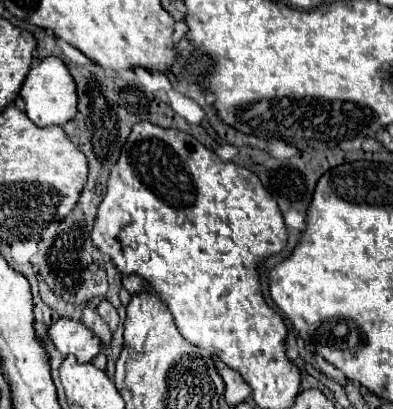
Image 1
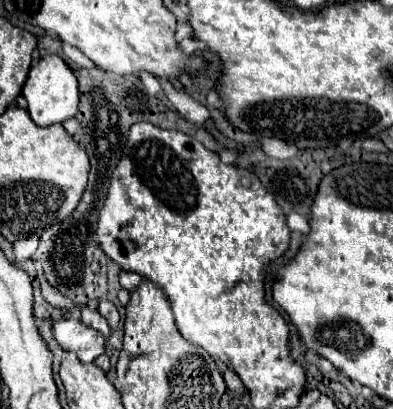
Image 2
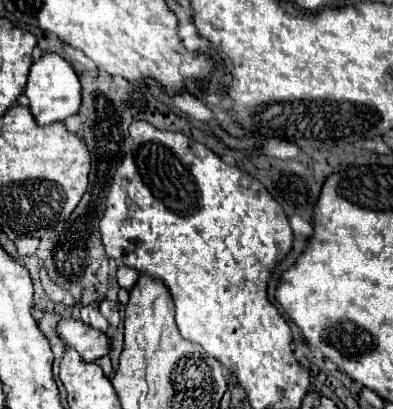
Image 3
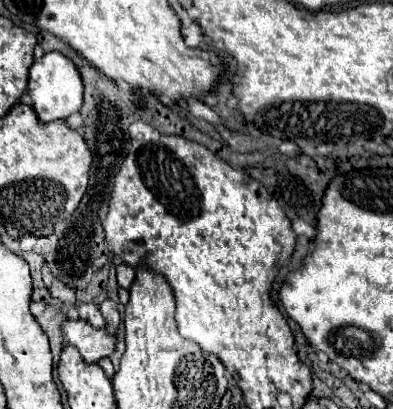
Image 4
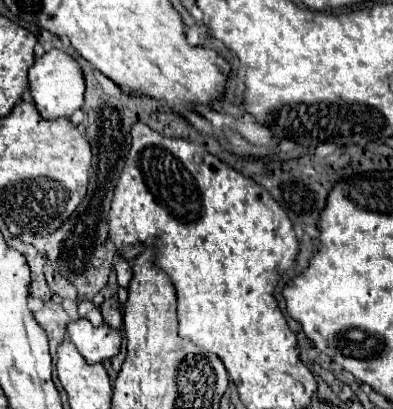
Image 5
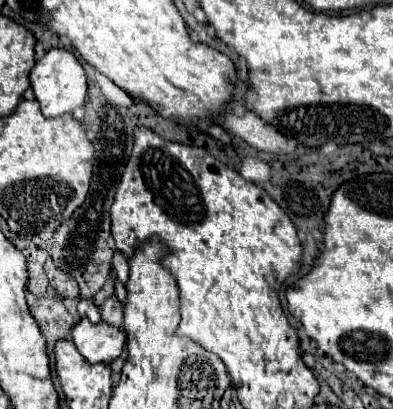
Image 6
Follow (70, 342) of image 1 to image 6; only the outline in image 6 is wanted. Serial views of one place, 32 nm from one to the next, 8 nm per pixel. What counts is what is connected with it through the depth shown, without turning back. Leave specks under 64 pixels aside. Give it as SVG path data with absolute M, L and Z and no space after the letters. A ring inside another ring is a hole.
M82 318L78 324L72 326L70 340L88 362L110 364L122 354L126 336L120 328L112 328L104 322L90 324L86 318Z

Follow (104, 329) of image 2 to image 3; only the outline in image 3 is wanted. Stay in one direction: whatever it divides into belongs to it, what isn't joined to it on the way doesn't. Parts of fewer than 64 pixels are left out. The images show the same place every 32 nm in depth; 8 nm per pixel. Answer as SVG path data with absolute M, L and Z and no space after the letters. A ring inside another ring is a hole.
M82 306L80 312L82 312L82 322L84 322L84 324L88 324L88 326L92 326L92 328L104 332L104 334L108 332L108 322L104 320L104 316L100 316L100 310L98 310L98 308Z

